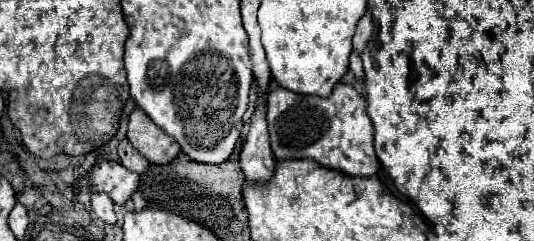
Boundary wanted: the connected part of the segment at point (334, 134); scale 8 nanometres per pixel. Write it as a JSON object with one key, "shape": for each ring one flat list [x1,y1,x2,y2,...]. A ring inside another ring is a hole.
{"shape":[[338,83,330,97,298,95,278,87,268,93,266,121,272,153,278,161,312,159,326,169,350,177,370,177,380,171,372,145,374,129,366,113,366,99,352,85]]}

